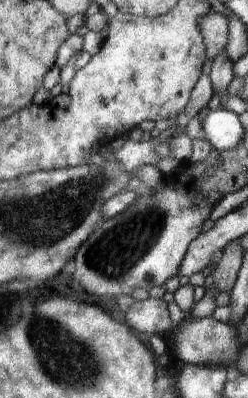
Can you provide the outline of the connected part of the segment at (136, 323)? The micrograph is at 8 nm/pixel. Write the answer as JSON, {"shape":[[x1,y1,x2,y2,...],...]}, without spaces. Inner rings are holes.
{"shape":[[154,297,145,301,135,300,126,312,126,318,131,328,144,334,162,336,172,327,166,301]]}

